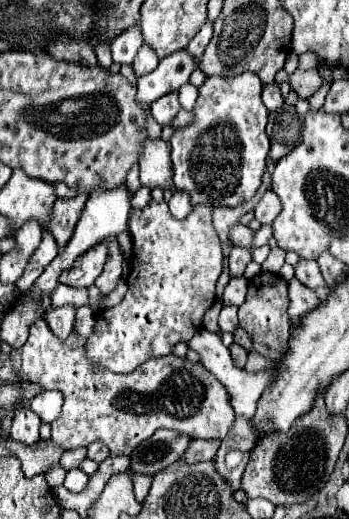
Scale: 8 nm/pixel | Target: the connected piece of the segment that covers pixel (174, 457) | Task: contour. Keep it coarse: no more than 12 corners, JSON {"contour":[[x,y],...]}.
{"contour":[[160,429],[132,453],[130,469],[154,475],[176,463],[190,437]]}

